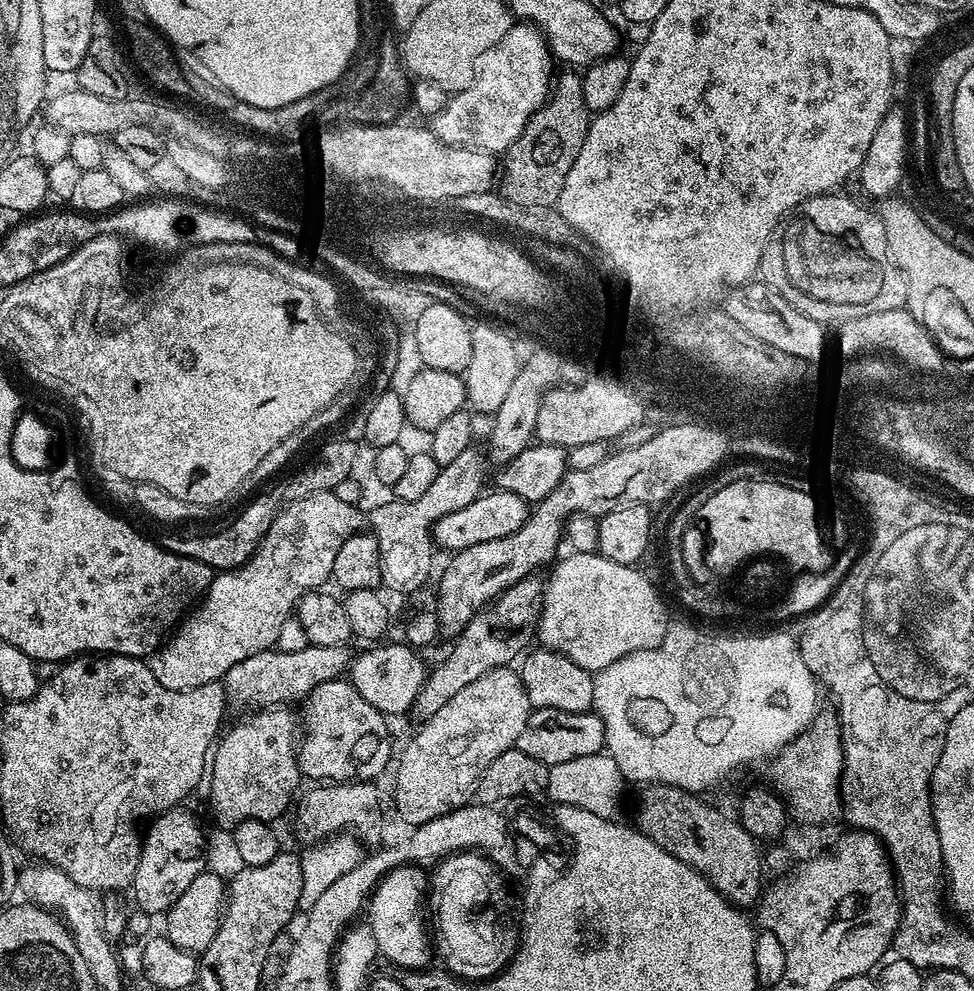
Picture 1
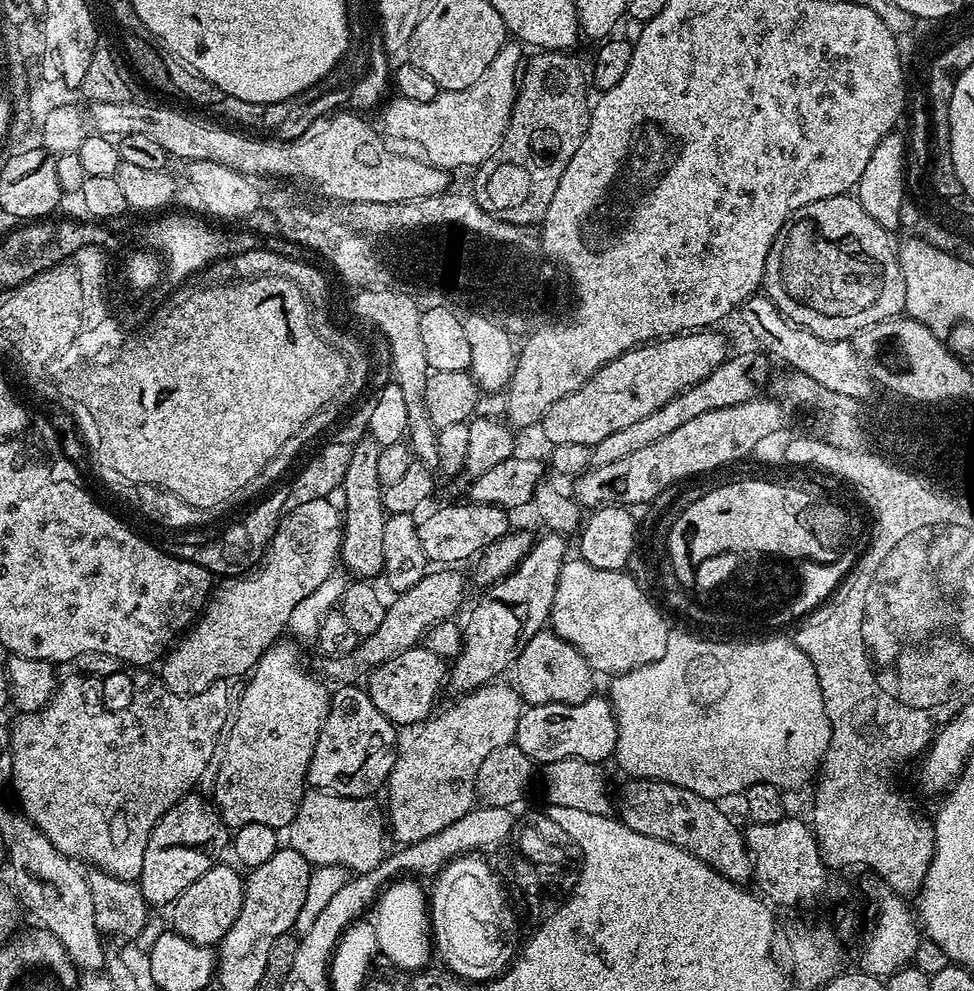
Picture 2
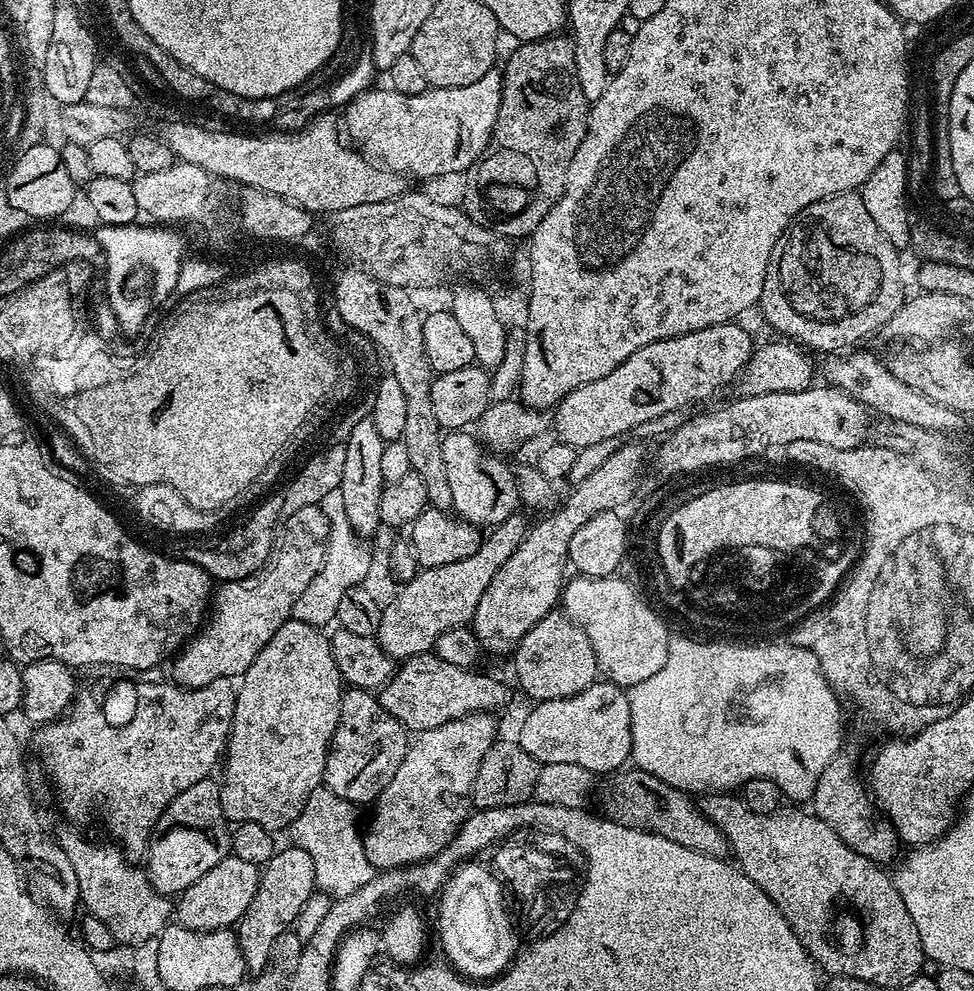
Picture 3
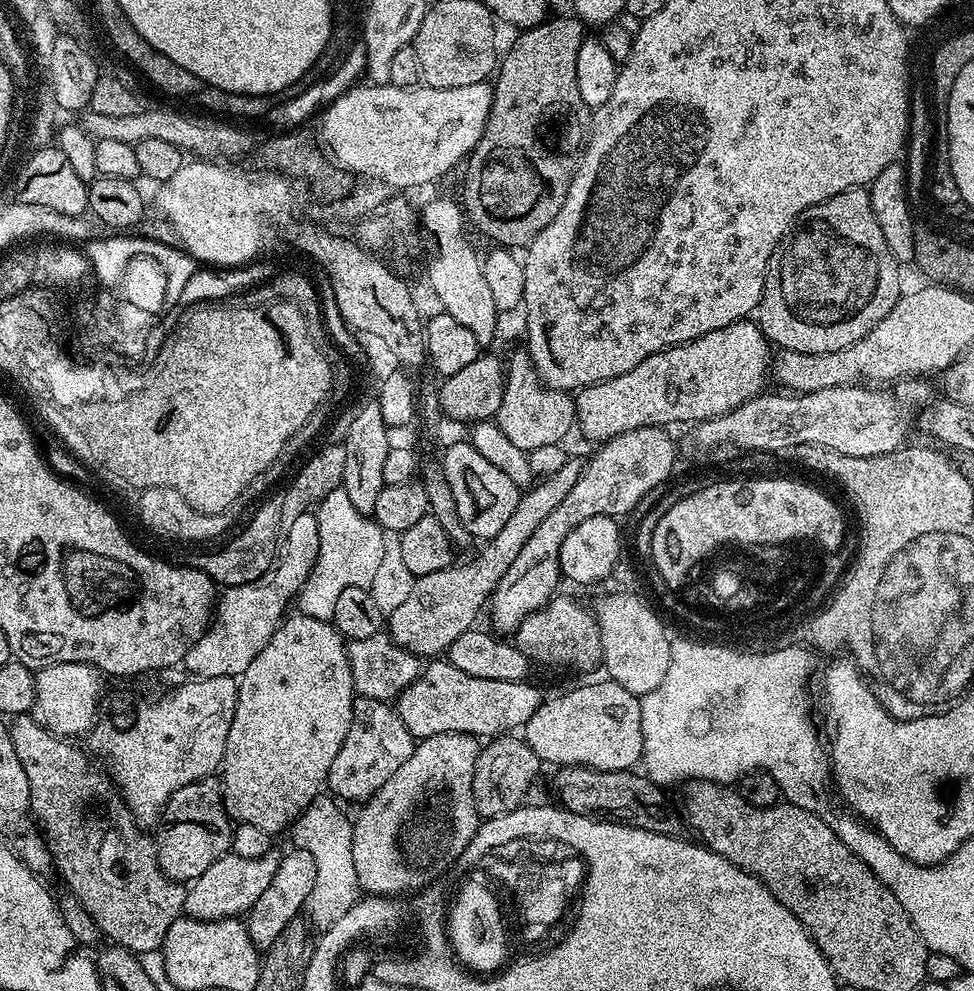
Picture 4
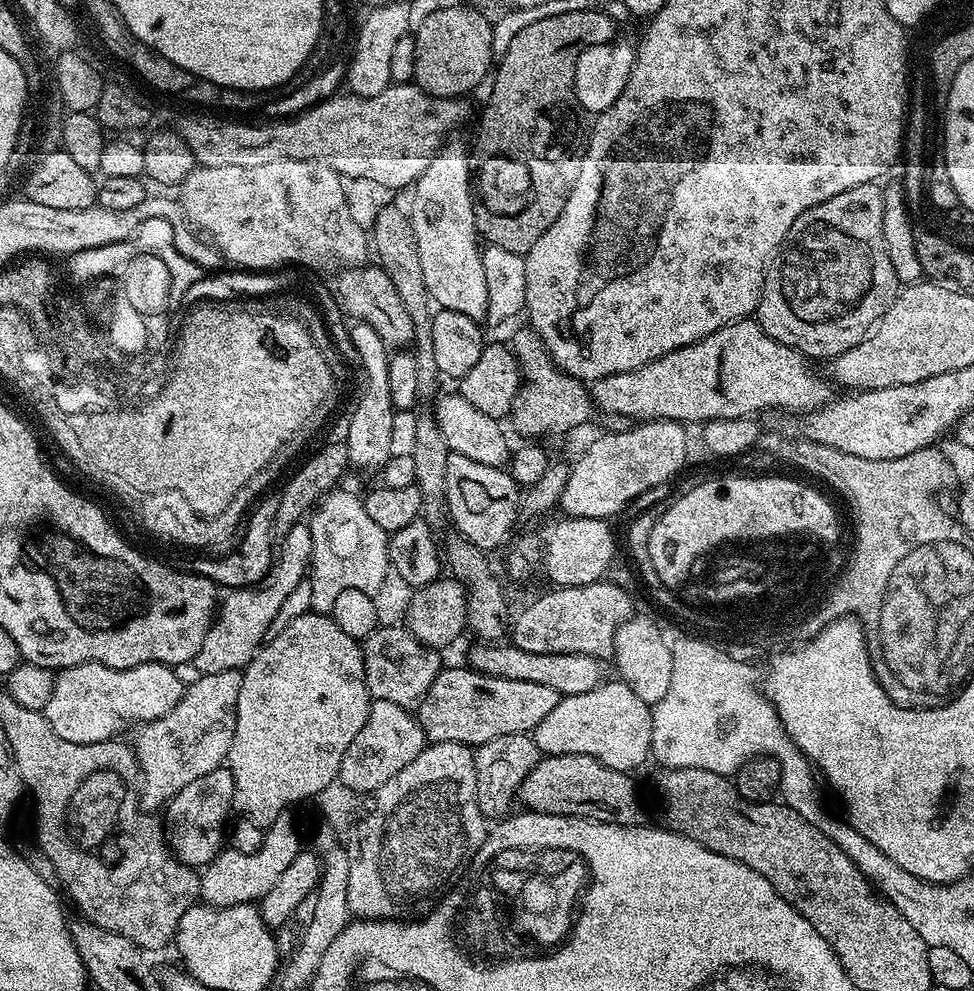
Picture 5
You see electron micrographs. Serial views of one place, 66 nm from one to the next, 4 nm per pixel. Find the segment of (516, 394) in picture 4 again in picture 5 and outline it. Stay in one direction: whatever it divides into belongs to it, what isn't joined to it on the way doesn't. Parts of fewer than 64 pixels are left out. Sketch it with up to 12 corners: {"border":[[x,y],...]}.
{"border":[[536,331],[510,347],[523,380],[520,438],[558,436],[594,413],[591,391],[553,362]]}

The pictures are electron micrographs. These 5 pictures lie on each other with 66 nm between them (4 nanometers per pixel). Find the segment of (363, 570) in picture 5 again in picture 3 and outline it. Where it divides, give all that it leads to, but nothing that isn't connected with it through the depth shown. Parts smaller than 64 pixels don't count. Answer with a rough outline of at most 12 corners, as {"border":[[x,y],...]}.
{"border":[[340,491],[326,494],[322,570],[292,619],[324,630],[346,590],[366,578],[373,549],[350,526]]}

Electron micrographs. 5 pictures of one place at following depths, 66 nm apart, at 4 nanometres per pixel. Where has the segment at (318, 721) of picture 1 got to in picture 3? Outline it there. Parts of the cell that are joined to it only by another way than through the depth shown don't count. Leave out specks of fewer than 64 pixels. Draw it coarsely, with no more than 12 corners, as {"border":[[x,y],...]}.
{"border":[[349,687],[323,787],[371,805],[410,736],[369,689]]}

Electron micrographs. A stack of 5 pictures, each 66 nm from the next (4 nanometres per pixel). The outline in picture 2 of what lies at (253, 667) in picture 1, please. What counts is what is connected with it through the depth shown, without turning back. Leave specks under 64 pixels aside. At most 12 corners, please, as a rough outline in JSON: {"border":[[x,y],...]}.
{"border":[[429,570],[385,607],[374,634],[321,673],[355,685],[417,647],[464,600],[464,576]]}

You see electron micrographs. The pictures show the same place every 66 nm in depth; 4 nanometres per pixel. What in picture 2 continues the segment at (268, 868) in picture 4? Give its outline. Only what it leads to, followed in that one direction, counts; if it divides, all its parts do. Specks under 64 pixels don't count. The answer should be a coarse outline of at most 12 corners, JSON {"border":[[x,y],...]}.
{"border":[[213,863],[170,905],[171,931],[219,945],[245,877]]}

